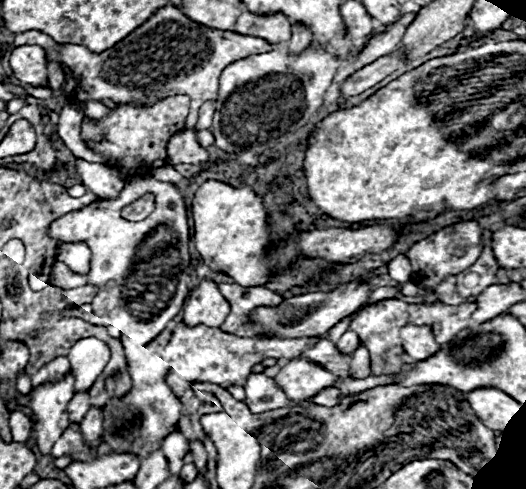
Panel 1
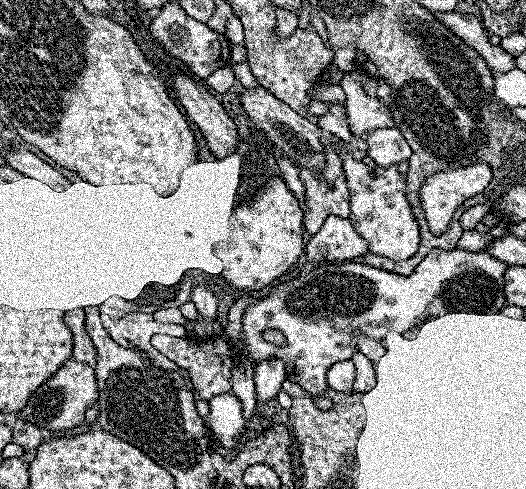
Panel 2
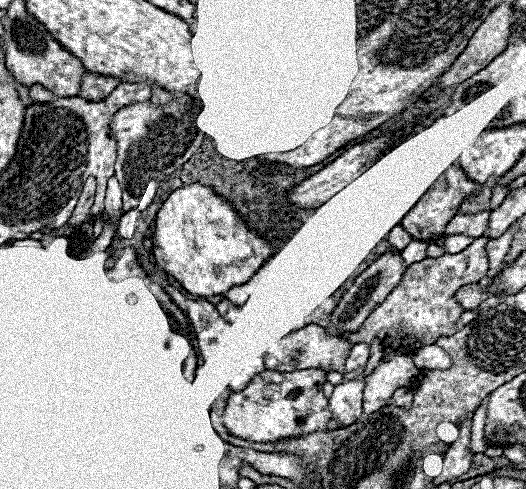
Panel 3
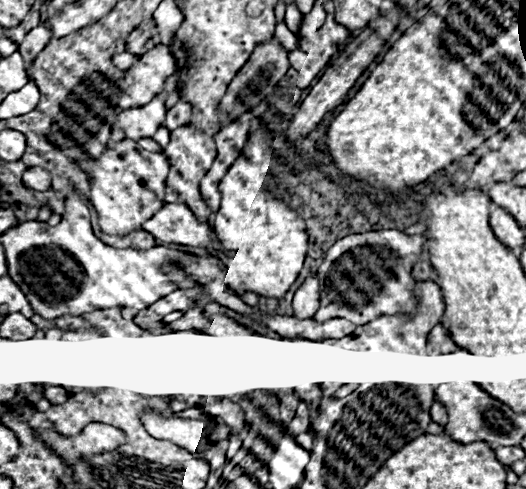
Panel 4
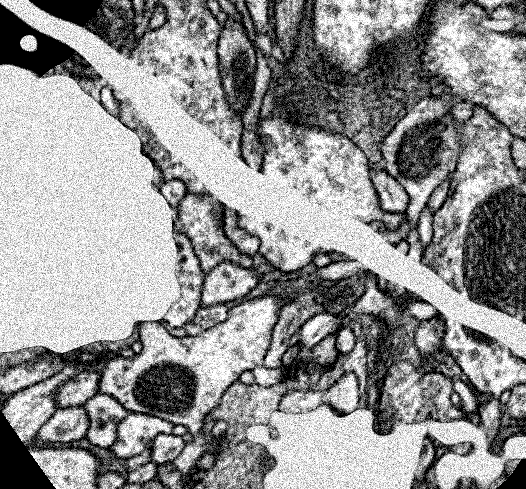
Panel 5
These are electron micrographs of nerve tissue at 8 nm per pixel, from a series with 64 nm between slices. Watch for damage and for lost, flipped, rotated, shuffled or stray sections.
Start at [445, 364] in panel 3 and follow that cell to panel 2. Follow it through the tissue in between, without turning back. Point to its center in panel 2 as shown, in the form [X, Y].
[345, 59]

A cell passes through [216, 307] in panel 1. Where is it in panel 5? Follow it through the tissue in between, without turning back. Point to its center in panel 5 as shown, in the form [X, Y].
[226, 282]

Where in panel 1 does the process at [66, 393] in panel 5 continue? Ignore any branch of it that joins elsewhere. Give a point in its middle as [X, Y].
[154, 470]

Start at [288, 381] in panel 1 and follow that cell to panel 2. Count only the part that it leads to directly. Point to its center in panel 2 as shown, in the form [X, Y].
[365, 113]

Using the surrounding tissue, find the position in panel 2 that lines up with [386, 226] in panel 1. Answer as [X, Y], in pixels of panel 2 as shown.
[188, 108]

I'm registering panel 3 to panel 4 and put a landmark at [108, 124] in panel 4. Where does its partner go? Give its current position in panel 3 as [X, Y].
[350, 430]

